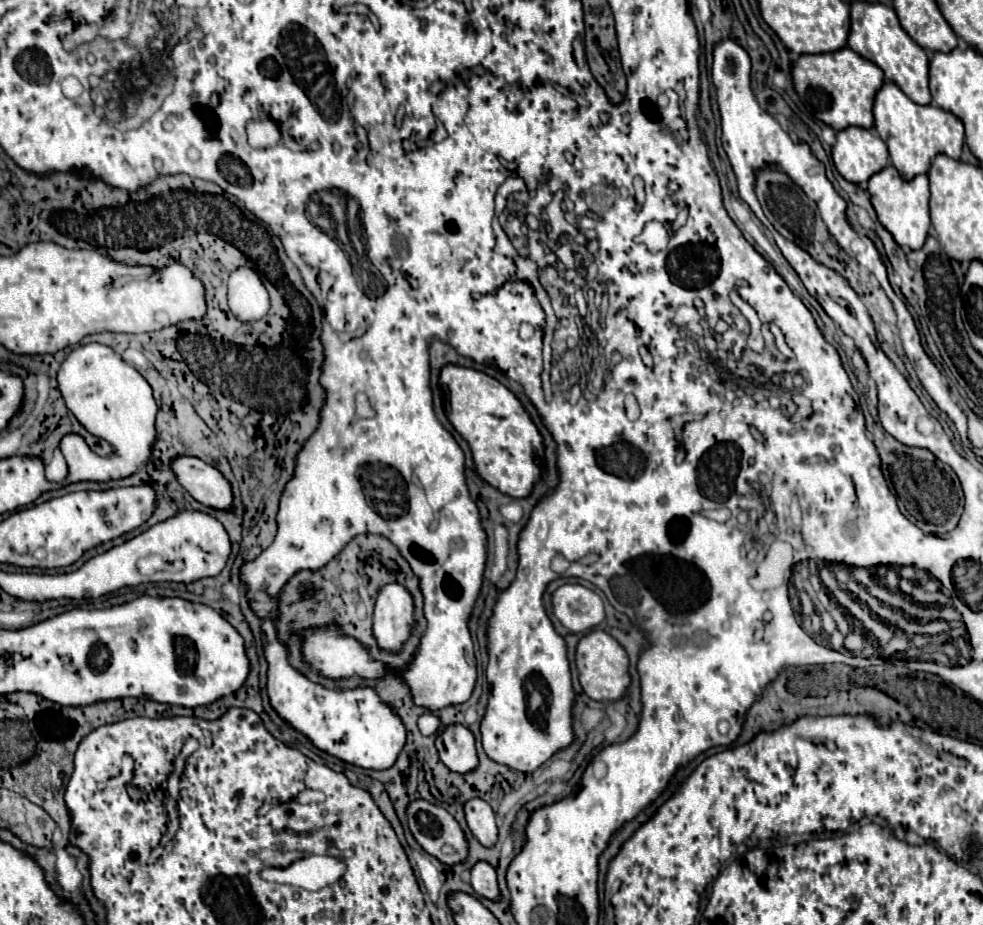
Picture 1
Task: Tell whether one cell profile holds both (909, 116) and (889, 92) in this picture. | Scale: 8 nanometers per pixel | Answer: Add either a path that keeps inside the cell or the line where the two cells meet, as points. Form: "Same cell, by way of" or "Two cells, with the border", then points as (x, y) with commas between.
Same cell, by way of (896, 116)

